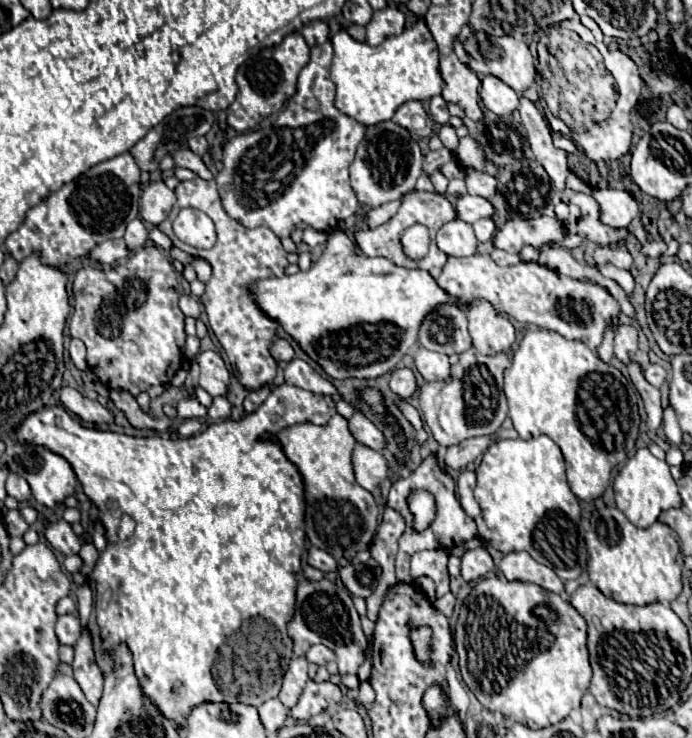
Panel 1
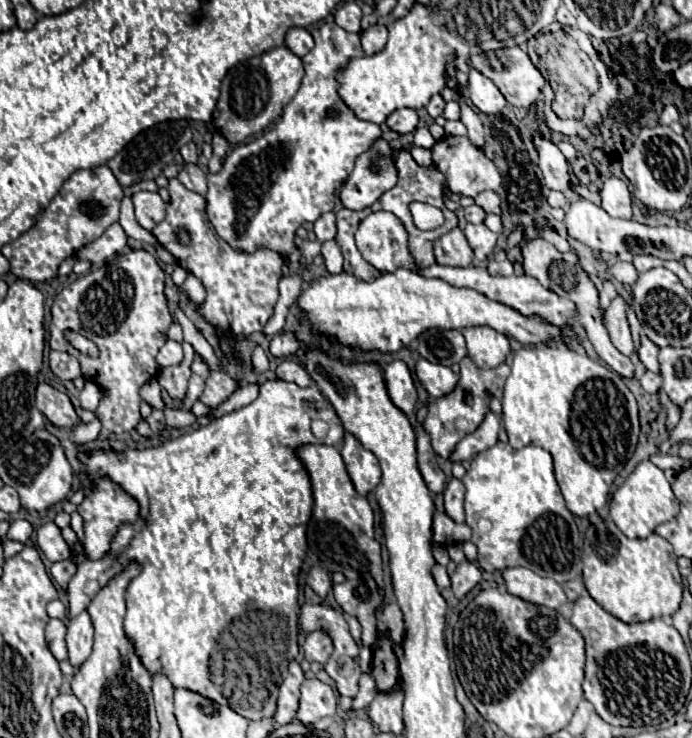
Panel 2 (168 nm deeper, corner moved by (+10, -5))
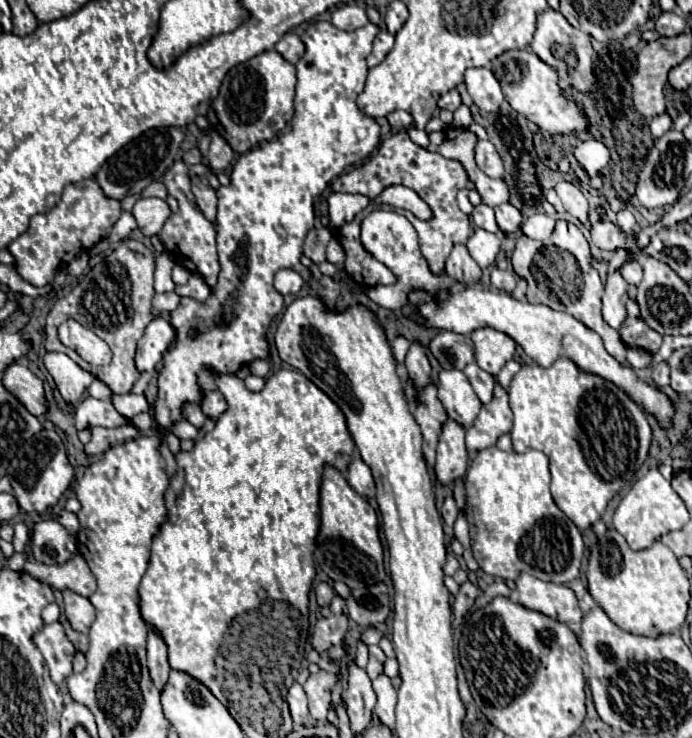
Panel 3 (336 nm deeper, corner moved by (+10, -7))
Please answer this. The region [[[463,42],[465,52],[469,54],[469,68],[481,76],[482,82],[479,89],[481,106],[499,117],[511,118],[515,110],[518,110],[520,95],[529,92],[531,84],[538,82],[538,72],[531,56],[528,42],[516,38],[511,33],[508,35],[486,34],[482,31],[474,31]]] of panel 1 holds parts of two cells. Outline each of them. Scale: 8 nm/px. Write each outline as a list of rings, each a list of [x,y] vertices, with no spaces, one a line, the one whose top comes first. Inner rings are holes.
[[[473,30],[472,33],[463,42],[463,48],[469,54],[469,64],[467,66],[473,72],[476,72],[479,76],[491,75],[499,78],[499,80],[508,84],[512,90],[515,90],[518,95],[523,95],[531,90],[529,86],[535,82],[535,77],[537,84],[539,74],[536,71],[532,54],[528,48],[528,42],[526,43],[521,38],[514,37],[511,33],[498,37],[482,31]]]
[[[484,75],[481,79],[479,89],[481,106],[487,107],[496,116],[511,118],[515,110],[518,110],[520,95],[495,76]]]

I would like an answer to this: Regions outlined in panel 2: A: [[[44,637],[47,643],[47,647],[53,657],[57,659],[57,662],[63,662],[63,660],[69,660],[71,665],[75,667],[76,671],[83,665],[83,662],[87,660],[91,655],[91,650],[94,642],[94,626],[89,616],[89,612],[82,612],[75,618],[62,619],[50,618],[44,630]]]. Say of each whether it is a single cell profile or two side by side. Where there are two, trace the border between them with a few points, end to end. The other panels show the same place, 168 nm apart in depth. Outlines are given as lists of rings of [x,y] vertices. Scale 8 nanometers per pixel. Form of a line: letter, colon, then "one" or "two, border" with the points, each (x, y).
A: two, border (67, 621), (65, 624), (65, 646), (68, 659)

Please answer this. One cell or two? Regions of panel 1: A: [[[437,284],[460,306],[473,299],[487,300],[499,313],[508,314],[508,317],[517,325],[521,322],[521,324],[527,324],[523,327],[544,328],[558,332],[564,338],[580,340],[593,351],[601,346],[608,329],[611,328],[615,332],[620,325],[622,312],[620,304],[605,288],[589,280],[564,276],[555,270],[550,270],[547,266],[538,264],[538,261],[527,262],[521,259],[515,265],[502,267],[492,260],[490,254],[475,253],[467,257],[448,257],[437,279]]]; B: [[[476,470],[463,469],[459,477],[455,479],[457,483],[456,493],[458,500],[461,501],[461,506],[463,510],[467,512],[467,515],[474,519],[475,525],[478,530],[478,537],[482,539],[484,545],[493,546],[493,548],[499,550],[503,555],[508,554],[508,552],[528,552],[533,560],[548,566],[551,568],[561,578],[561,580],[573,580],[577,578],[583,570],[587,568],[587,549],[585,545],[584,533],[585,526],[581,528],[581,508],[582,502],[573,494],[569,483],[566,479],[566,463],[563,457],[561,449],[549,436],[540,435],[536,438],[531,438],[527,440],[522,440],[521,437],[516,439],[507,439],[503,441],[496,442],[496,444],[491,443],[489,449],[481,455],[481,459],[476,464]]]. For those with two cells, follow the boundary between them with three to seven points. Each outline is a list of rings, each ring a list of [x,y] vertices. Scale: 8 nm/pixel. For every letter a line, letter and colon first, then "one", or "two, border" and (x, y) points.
A: one
B: two, border (476, 470), (473, 497), (479, 507), (479, 513), (474, 519)

